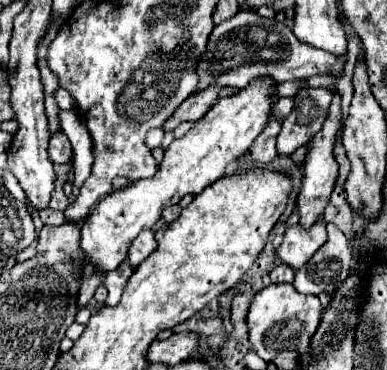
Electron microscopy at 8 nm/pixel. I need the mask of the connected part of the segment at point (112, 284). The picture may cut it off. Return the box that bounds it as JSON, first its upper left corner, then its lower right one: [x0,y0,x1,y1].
[105,263,133,307]

